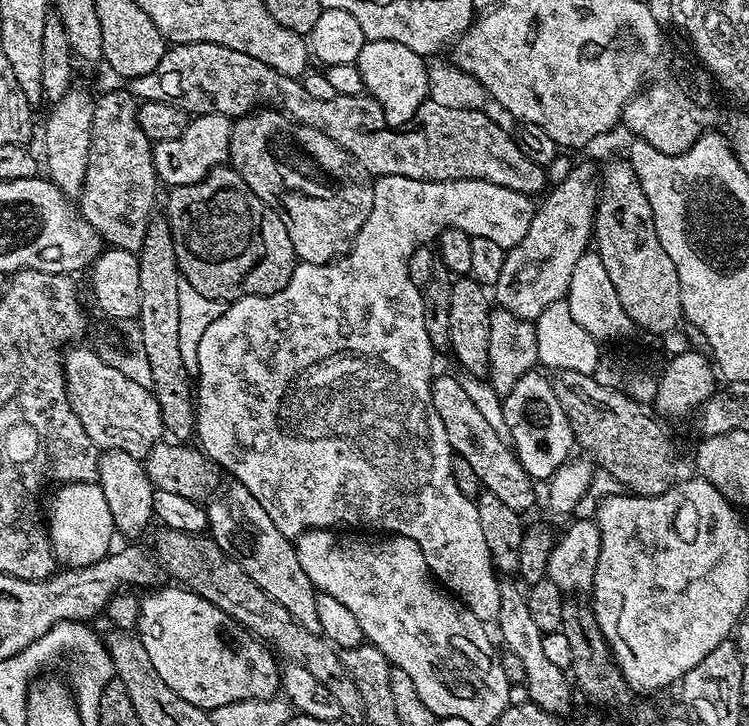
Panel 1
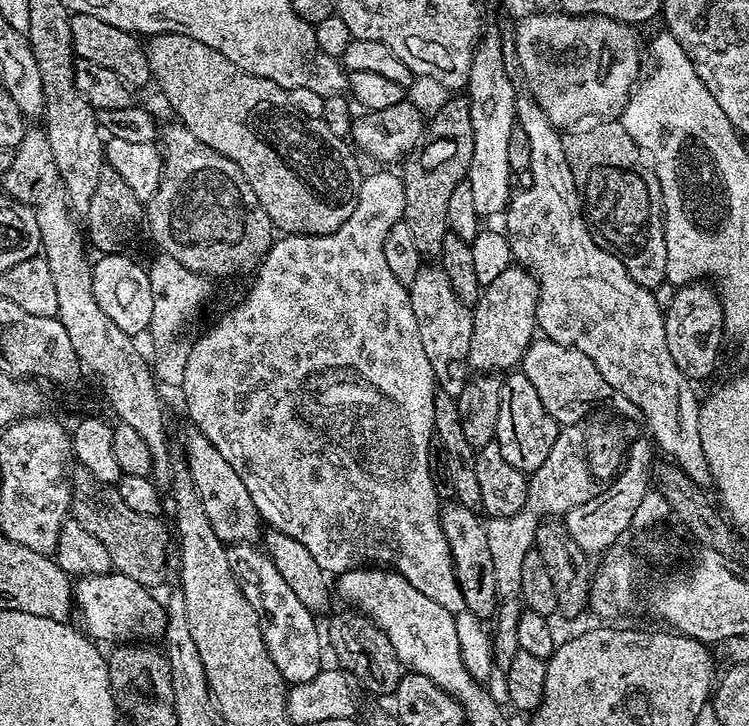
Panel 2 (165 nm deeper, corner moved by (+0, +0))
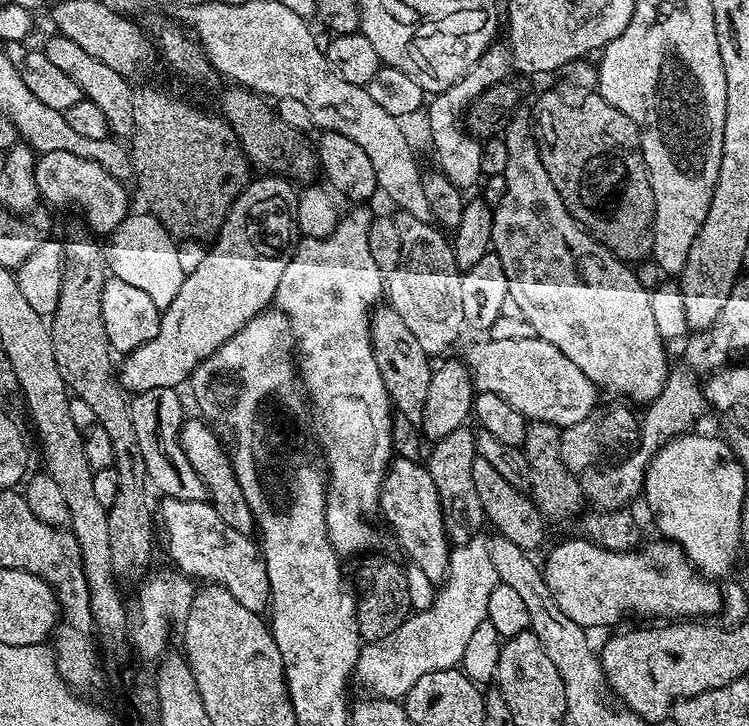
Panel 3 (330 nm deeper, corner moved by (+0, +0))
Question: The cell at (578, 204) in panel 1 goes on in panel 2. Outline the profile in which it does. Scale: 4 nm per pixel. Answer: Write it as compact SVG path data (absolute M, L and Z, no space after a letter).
M523 266L502 270L494 282L483 285L479 300L472 308L469 369L480 374L492 374L496 368L512 370L524 359L524 352L538 332L536 307L540 283L535 275Z

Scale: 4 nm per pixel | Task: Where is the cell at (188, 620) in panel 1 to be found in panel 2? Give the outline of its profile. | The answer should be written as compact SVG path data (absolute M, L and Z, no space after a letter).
M115 570L79 577L74 584L74 608L77 613L80 611L79 623L83 631L96 642L132 642L135 636L141 636L144 639L141 641L148 642L151 636L163 637L168 613L165 605L159 604L148 592L151 591L145 585Z

